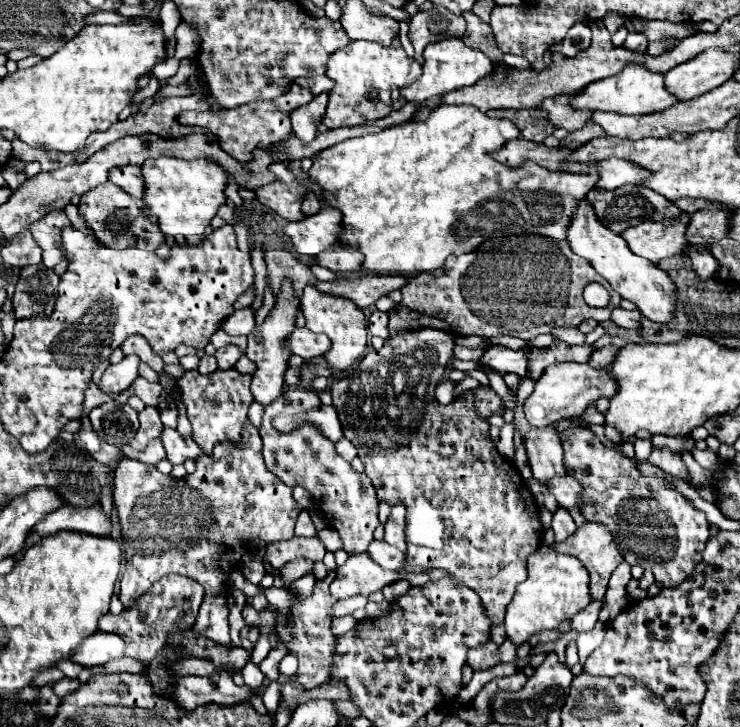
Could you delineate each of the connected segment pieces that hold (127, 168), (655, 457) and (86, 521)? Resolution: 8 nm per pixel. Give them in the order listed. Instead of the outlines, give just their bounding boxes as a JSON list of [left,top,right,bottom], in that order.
[[108,165,142,197],[648,449,688,481],[32,507,110,537]]

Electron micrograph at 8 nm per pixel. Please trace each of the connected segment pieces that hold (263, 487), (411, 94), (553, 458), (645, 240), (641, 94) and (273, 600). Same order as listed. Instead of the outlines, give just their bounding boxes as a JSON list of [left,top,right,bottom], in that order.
[[112,423,302,645],[400,39,492,105],[526,427,568,483],[622,215,690,263],[570,67,678,115],[262,587,296,611]]

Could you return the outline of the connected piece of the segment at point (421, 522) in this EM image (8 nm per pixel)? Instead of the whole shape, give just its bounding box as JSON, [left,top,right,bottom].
[332,329,542,625]

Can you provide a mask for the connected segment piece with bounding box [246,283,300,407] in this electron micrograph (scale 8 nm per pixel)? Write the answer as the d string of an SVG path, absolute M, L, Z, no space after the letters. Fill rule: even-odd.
M284 283L284 289L280 289L280 297L276 297L276 305L274 309L270 311L270 315L266 317L264 325L258 325L254 327L250 333L248 333L248 347L246 347L246 357L252 359L256 363L256 373L252 375L252 395L254 395L254 401L260 403L262 407L270 405L274 399L278 399L284 389L284 373L288 369L286 361L290 357L288 351L284 351L284 339L288 337L288 331L292 331L294 327L294 321L296 321L296 311L300 307L300 301L292 295L292 289L288 287L288 283Z

